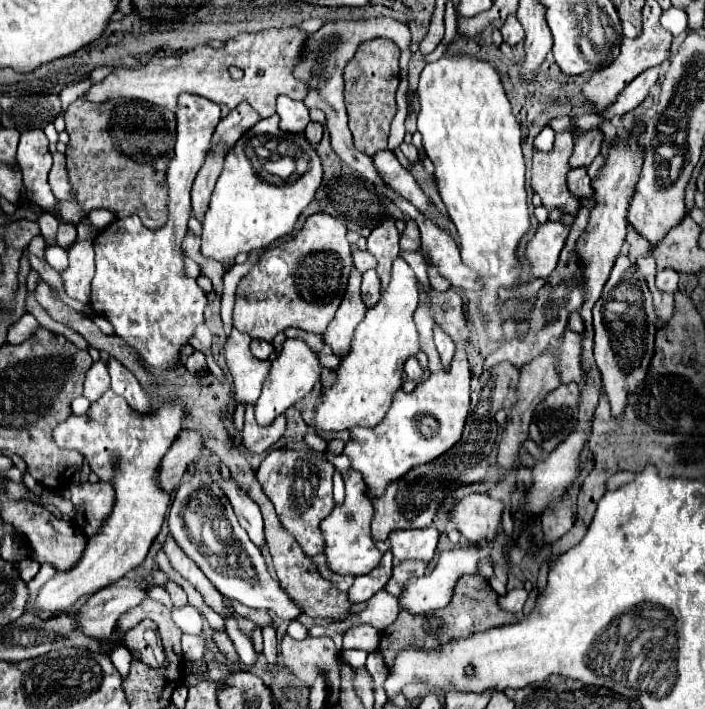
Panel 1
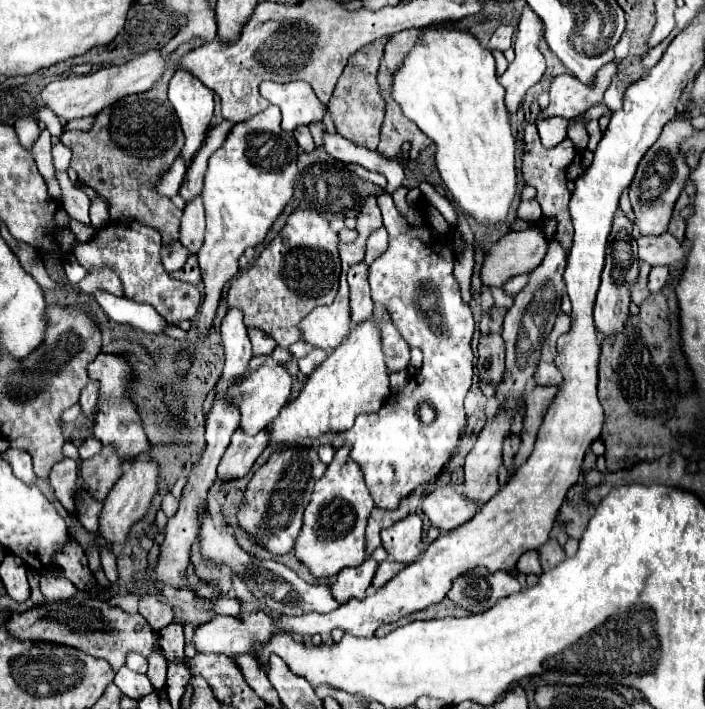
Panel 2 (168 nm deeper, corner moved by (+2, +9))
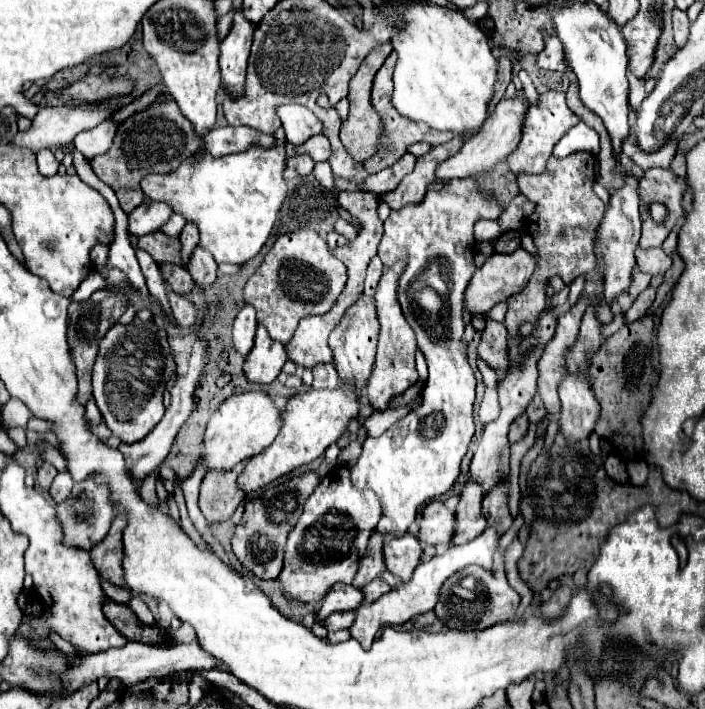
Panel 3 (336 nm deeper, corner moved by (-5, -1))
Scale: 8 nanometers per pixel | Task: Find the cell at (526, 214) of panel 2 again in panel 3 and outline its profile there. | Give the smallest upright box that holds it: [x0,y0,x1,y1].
[475,220,501,242]

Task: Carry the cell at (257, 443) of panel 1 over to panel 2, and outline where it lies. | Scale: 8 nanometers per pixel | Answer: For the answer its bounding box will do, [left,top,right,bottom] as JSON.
[218,428,268,480]

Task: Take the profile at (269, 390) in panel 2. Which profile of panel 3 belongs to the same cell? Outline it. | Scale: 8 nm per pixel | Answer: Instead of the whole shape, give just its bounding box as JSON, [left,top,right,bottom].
[201,392,281,472]

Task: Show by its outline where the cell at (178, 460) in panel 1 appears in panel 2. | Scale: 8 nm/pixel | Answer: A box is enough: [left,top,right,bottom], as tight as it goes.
[100,458,160,544]

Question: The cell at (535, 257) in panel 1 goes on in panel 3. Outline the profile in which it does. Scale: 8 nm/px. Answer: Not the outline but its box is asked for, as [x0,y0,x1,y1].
[465,248,535,316]

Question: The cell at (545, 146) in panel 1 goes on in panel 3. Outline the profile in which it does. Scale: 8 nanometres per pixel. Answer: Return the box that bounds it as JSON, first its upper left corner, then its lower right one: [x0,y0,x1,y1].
[553,122,599,158]

